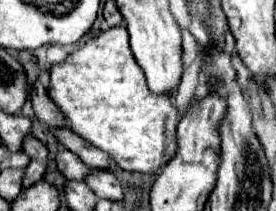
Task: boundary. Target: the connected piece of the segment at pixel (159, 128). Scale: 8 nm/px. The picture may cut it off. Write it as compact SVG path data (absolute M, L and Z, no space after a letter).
M110 27L100 31L98 37L88 39L82 49L74 51L66 61L52 65L50 69L50 85L48 95L62 111L66 119L66 127L72 129L86 143L98 147L108 153L114 163L124 171L152 171L162 167L164 163L164 121L172 109L170 95L154 95L150 93L144 73L136 63L130 47L128 47L128 31L126 27Z

